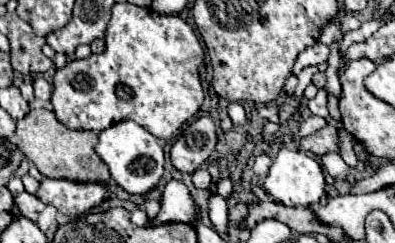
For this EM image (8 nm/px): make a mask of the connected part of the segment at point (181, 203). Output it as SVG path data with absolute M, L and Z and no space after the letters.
M169 181L161 195L161 209L155 219L147 219L145 211L133 211L131 221L139 227L145 225L163 225L163 223L195 223L197 221L197 205L191 197L191 191L183 181Z

